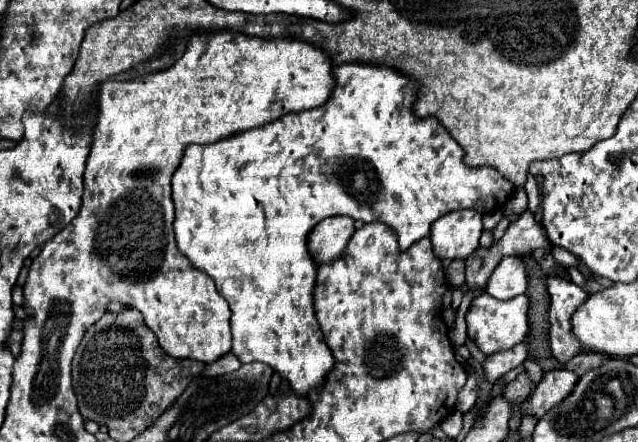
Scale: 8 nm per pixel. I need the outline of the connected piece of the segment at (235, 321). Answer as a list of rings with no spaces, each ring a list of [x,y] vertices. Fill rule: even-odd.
[[[361,63],[337,65],[337,67],[333,67],[333,77],[335,77],[335,85],[331,89],[327,103],[323,103],[321,107],[299,111],[299,113],[287,113],[281,119],[275,119],[273,123],[267,123],[267,125],[261,125],[261,127],[255,127],[255,129],[249,129],[249,131],[243,131],[237,135],[229,135],[229,137],[225,137],[217,143],[211,143],[211,145],[189,145],[183,153],[183,159],[181,159],[175,175],[173,175],[173,181],[171,181],[173,203],[175,203],[175,223],[173,225],[175,225],[177,247],[191,261],[193,267],[207,273],[215,281],[217,291],[227,299],[231,313],[233,313],[231,315],[231,333],[233,333],[231,351],[233,351],[233,355],[243,365],[255,363],[255,361],[269,365],[283,379],[287,379],[291,389],[301,397],[307,397],[309,391],[323,387],[325,379],[329,377],[329,371],[333,371],[333,353],[329,351],[329,345],[325,343],[325,339],[321,335],[321,327],[319,327],[319,323],[315,319],[315,311],[313,311],[313,291],[317,285],[315,279],[317,279],[319,265],[315,259],[311,259],[311,253],[307,249],[307,239],[317,223],[321,223],[323,219],[333,217],[333,215],[347,215],[351,219],[359,219],[365,223],[385,223],[387,227],[391,227],[397,233],[397,243],[399,243],[401,251],[405,251],[415,241],[429,235],[431,223],[435,219],[439,219],[441,215],[455,211],[455,209],[475,209],[483,215],[493,213],[493,211],[501,211],[515,191],[513,183],[509,183],[509,179],[501,177],[497,169],[465,165],[461,147],[445,131],[445,127],[439,121],[435,121],[435,117],[421,119],[413,113],[413,101],[415,101],[413,91],[417,91],[417,83],[413,83],[409,77],[405,79],[405,75],[401,75],[399,71],[387,69],[387,67],[371,67],[371,65],[361,65]],[[225,283],[237,283],[235,293],[225,293]]]

